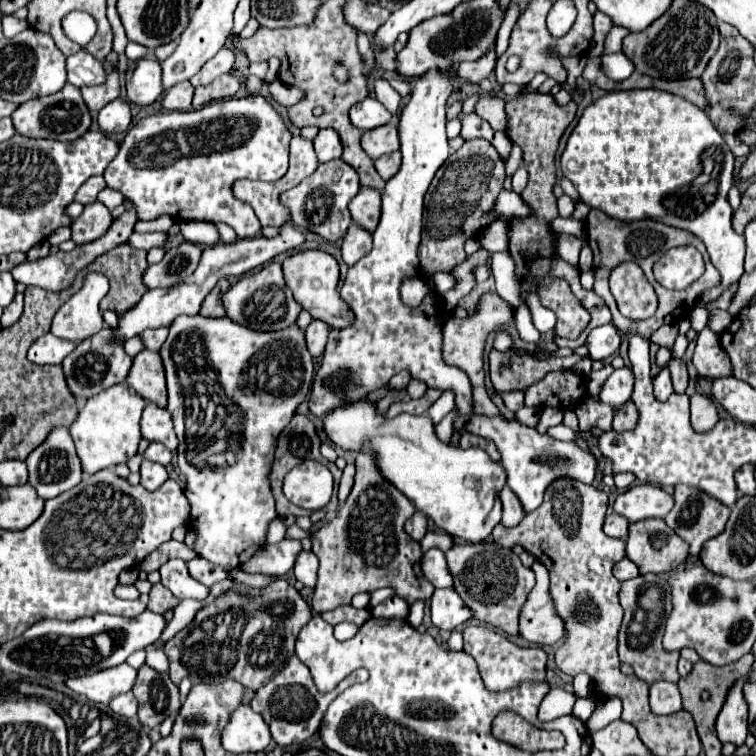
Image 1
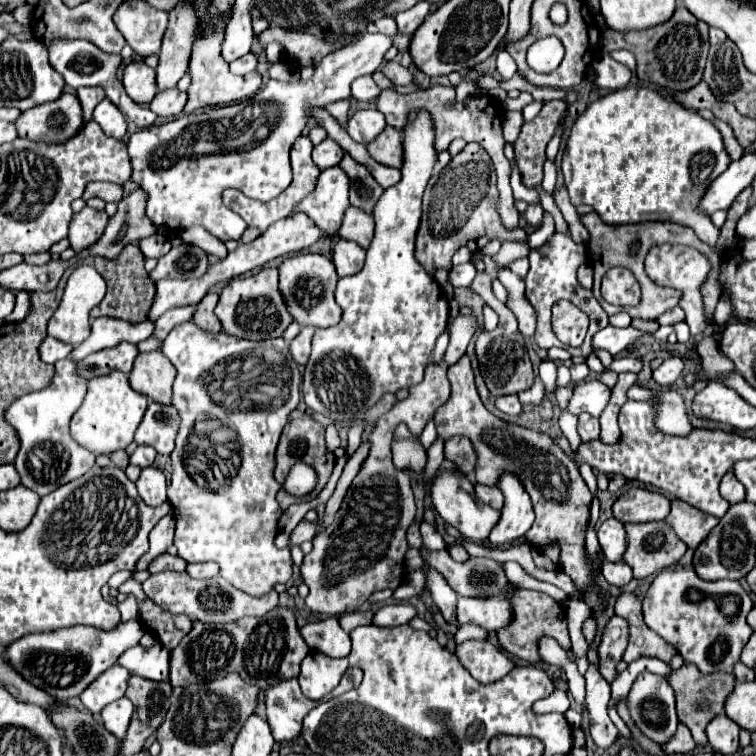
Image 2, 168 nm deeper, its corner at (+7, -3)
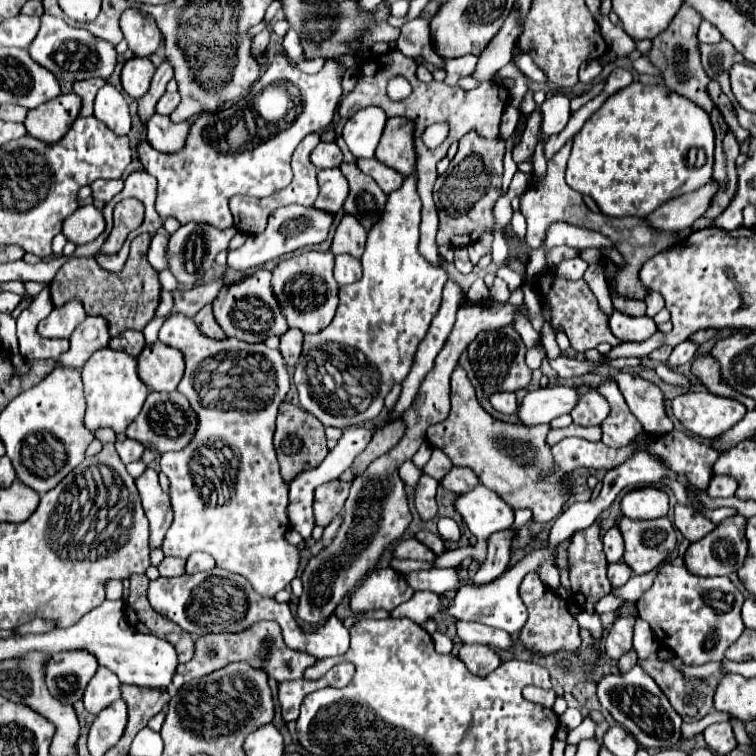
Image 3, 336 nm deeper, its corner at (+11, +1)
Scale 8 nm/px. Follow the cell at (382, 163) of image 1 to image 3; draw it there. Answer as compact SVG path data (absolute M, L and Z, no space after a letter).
M371 158L371 160L357 160L357 166L361 168L361 172L365 172L367 176L371 176L381 186L381 190L385 194L397 190L401 186L401 182L403 182L403 176L397 170L381 164L375 158Z

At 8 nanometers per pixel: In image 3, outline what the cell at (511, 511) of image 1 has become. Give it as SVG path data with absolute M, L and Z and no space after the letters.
M453 468L453 470L441 480L441 484L443 484L447 490L455 492L455 494L463 494L463 492L469 492L469 490L477 488L481 482L477 480L477 474L475 474L473 470L469 470L469 468Z

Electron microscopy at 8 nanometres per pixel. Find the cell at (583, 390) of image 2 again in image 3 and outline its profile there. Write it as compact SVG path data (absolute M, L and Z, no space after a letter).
M555 384L555 386L539 388L525 396L517 414L519 414L521 424L527 424L527 426L535 426L543 422L549 424L553 418L561 414L571 414L579 398L581 394L577 386Z

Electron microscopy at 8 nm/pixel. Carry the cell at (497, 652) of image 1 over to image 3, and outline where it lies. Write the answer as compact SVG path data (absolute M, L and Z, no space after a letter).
M463 644L459 650L459 658L475 676L487 676L501 664L499 654L485 644Z

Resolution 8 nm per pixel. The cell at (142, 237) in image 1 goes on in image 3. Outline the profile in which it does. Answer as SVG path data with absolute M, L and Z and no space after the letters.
M161 232L153 234L147 258L149 258L149 264L155 270L165 270L167 268L167 264L165 264L165 248L167 248L167 236L161 234Z

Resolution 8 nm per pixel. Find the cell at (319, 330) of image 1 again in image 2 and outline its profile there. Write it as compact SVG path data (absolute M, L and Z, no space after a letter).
M301 328L301 332L297 334L297 338L295 338L295 340L291 342L291 346L289 346L293 360L295 360L297 364L301 364L301 366L309 360L313 330L315 330L315 328Z

